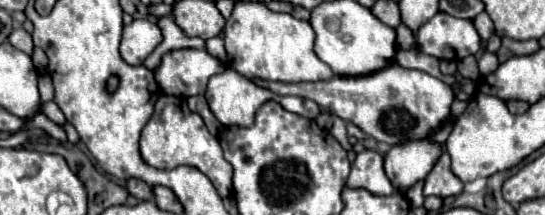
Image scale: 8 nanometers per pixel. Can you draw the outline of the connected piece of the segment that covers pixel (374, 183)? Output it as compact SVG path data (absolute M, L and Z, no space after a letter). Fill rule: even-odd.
M370 149L356 155L346 185L352 189L366 189L374 195L390 195L396 191L384 173L382 155Z

